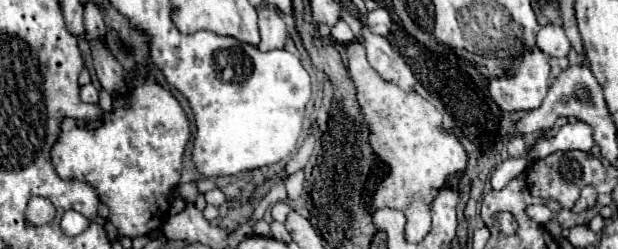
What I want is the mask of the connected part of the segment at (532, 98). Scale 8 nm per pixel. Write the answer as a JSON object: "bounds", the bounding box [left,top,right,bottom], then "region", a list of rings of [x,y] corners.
{"bounds":[490,48,548,110],"region":[[[534,48],[512,60],[518,62],[518,68],[510,78],[492,80],[490,94],[502,110],[534,110],[542,104],[548,92],[548,56]]]}

